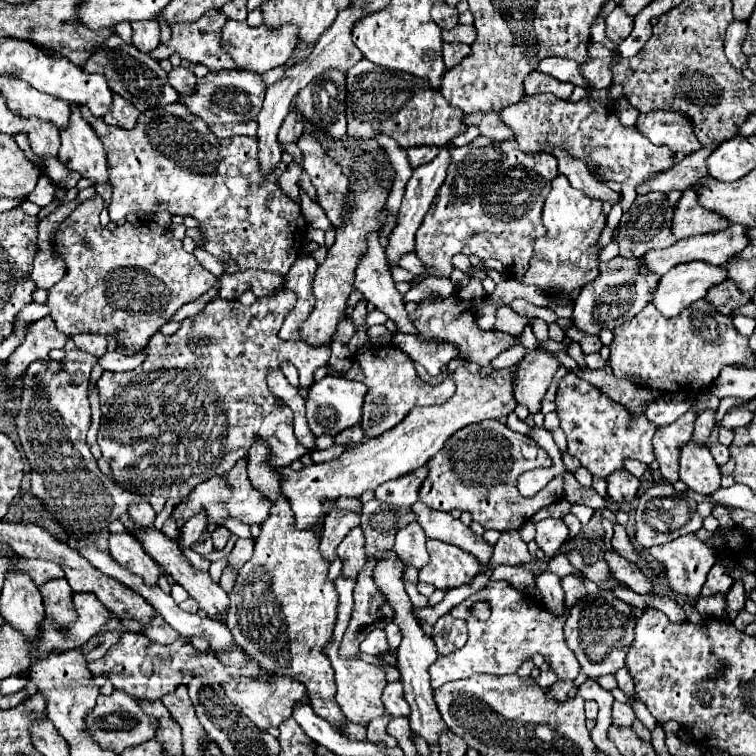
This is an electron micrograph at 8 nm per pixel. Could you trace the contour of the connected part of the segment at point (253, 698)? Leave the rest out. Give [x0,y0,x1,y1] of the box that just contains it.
[220,676,308,730]

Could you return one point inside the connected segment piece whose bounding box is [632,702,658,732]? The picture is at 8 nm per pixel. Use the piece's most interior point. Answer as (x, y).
(642, 714)

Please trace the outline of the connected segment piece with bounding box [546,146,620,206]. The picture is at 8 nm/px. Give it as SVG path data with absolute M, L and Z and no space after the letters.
M556 146L546 148L546 150L556 156L558 172L570 180L572 188L584 192L590 198L596 198L596 200L602 200L602 202L610 202L612 206L620 202L620 194L610 190L606 184L598 182L594 176L590 176L590 172L588 172L586 164L582 164L582 160L572 158L568 152L564 152L562 148L556 148Z

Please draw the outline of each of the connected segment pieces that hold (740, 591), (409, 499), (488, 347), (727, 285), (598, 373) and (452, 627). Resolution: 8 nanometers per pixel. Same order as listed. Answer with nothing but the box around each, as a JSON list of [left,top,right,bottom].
[[726,580,744,612],[374,466,428,506],[410,294,518,366],[708,278,750,314],[574,368,660,412],[434,614,466,654]]

